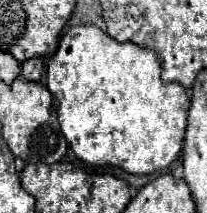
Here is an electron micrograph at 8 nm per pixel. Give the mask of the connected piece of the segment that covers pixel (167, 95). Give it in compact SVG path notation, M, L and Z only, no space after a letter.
M78 25L64 33L56 53L48 61L46 87L56 101L60 129L78 159L88 165L114 165L134 175L150 175L166 169L180 157L190 101L180 83L166 85L160 73L162 63L154 51L136 43L118 43L100 27Z

